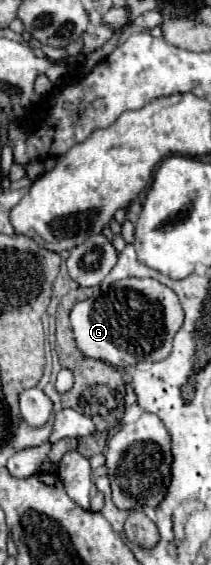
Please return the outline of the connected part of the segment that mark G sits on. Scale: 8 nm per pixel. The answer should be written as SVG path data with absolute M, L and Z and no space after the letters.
M125 278L125 280L113 282L109 286L109 290L101 292L97 298L93 296L93 298L77 302L71 308L69 320L71 320L71 330L73 330L73 338L77 342L77 348L81 350L81 354L85 358L103 360L111 366L123 368L123 366L133 366L145 358L149 358L149 362L159 362L159 360L167 358L171 352L173 334L183 324L183 310L181 310L177 294L171 288L167 288L165 284L161 284L159 280Z

